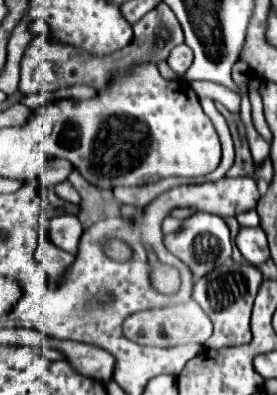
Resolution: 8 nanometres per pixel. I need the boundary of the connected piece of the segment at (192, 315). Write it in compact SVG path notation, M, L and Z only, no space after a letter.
M190 300L186 304L180 304L180 306L168 306L168 308L160 308L160 310L134 312L134 314L130 314L124 320L122 332L124 332L124 338L128 338L128 340L132 340L136 344L168 348L168 346L188 344L188 342L204 344L212 336L212 322L204 314L204 310L194 300Z

